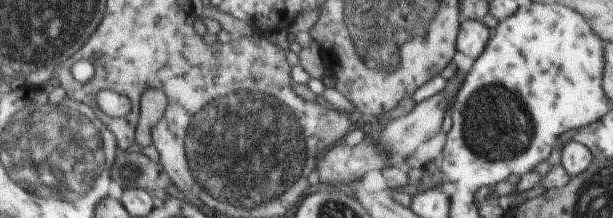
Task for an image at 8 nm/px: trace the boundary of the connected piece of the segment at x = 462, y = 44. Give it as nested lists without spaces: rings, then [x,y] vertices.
[[[466,19],[458,35],[458,50],[475,61],[484,52],[492,33],[480,20]]]

